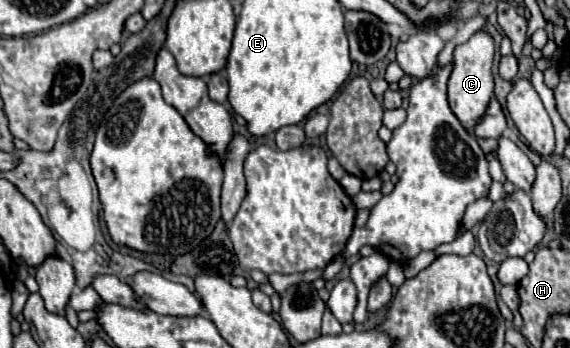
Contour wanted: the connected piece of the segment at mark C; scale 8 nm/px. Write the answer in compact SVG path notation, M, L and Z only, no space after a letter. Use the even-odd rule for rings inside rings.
M481 30L473 34L467 44L457 46L453 54L453 72L449 78L449 106L469 134L475 132L475 126L485 116L489 100L493 96L493 74L491 74L493 52L495 52L493 38L485 34L485 30Z

